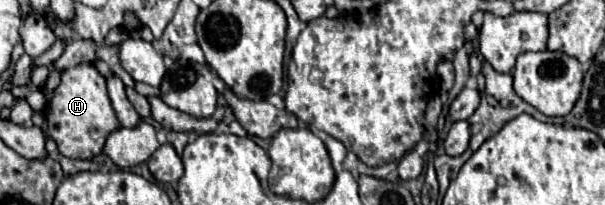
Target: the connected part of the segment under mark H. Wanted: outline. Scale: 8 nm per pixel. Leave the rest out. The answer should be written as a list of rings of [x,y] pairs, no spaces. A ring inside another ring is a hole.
[[[89,62],[61,72],[61,84],[55,88],[43,114],[47,120],[49,136],[55,140],[59,152],[67,158],[91,158],[101,154],[107,136],[119,128],[119,120],[107,96],[105,78]]]

